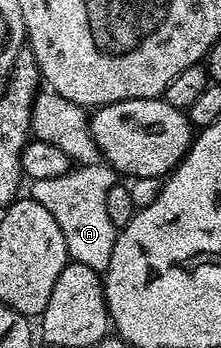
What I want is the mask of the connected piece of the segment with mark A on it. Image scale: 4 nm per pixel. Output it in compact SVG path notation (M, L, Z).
M107 163L75 166L66 175L38 179L29 184L29 196L42 204L58 222L66 241L67 253L72 261L104 273L112 265L117 227L112 223L106 208L108 191L119 182L119 174Z

